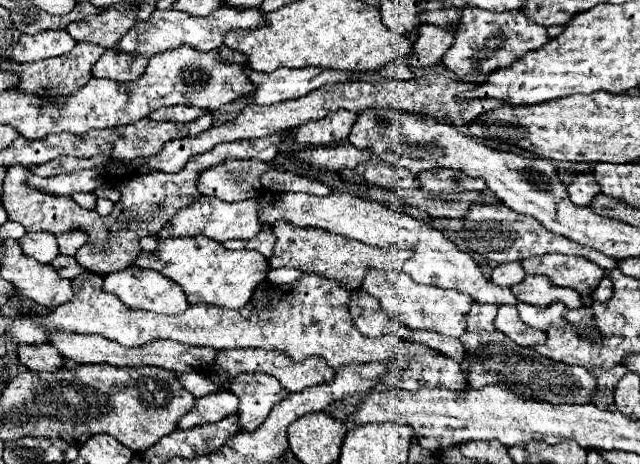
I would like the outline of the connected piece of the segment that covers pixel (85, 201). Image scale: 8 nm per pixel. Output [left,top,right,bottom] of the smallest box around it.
[71,193,97,209]

